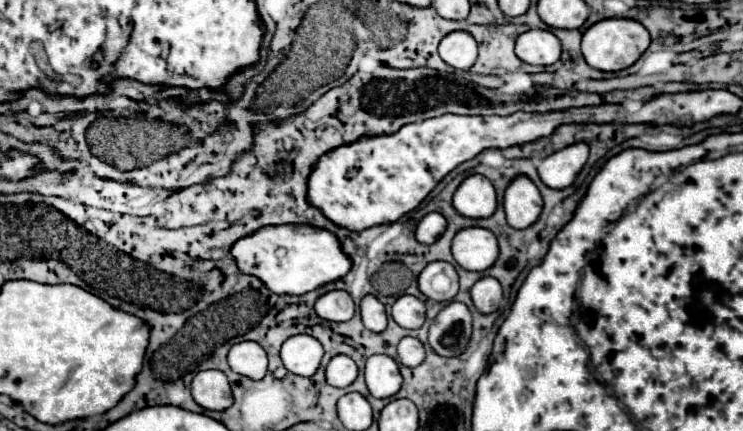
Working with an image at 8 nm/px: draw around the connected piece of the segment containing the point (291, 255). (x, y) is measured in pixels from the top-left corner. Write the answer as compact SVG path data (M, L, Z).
M311 225L261 227L237 239L231 247L231 255L241 273L255 275L277 295L303 295L329 281L341 279L351 269L351 259L343 255L337 237Z

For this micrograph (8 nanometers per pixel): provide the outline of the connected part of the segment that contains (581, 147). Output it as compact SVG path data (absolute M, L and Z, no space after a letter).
M575 143L575 147L563 147L563 151L555 151L551 153L547 159L543 159L539 163L539 177L541 181L547 185L547 187L553 187L553 189L563 189L563 187L569 187L573 181L575 181L575 175L581 171L581 167L585 165L589 157L589 151L587 151L587 143Z

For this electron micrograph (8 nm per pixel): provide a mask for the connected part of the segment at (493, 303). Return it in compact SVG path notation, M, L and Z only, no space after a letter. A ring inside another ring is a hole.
M481 277L471 287L471 299L481 313L493 313L499 307L501 297L503 297L503 291L501 291L501 285L497 279Z

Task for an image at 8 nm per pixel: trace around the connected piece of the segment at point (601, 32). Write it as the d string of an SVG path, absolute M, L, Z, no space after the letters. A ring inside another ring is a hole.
M619 17L597 21L583 33L581 41L585 61L601 71L621 71L633 65L647 47L649 47L649 31L635 19L619 19Z

